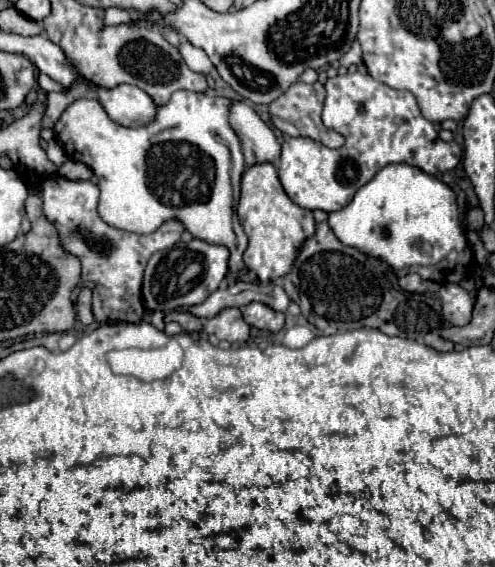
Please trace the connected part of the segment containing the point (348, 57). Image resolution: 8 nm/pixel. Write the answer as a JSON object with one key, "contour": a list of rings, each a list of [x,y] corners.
{"contour":[[[353,41],[351,49],[341,57],[341,65],[343,65],[343,67],[361,65],[361,47],[359,47],[359,41]]]}

